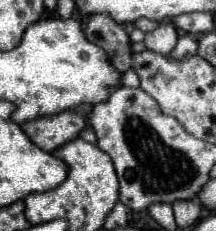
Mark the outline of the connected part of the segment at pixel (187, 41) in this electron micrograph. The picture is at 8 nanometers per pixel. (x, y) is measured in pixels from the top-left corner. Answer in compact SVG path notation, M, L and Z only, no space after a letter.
M183 34L183 36L179 38L175 50L171 52L171 56L175 56L175 58L179 60L179 58L183 58L183 56L187 56L187 54L195 54L195 52L197 52L197 42L195 42L193 38L189 38L187 34Z

